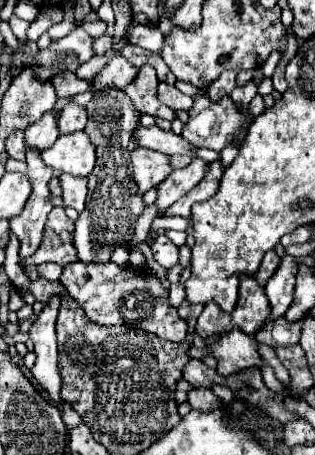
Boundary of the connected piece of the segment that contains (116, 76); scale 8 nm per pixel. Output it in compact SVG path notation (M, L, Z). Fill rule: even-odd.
M119 52L113 54L113 58L103 66L103 70L93 78L93 92L103 88L117 88L123 90L127 84L133 82L133 76L137 76L139 68L131 66Z

